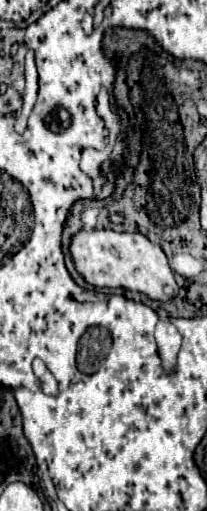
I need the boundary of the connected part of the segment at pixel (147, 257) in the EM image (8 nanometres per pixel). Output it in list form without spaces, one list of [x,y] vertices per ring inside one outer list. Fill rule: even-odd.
[[[80,229],[72,235],[70,257],[76,271],[94,287],[122,287],[140,291],[156,301],[170,301],[178,295],[174,273],[160,245],[154,245],[142,233],[116,233],[112,229]]]

